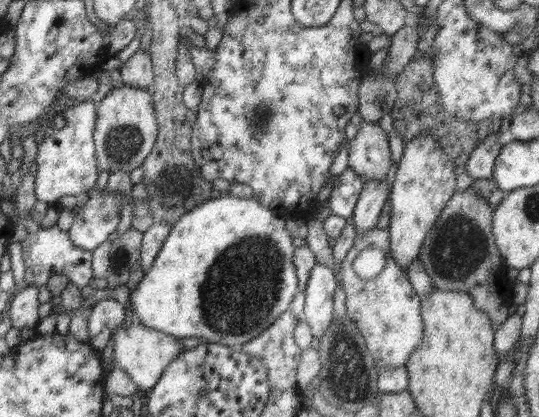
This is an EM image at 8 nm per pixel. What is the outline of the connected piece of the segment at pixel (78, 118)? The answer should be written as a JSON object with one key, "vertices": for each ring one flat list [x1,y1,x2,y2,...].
{"vertices":[[91,100,86,102,81,102,80,104,75,102,74,105,66,107,65,111,63,111,62,114,65,117,65,121,66,121,65,126,59,130,55,130,51,136,44,138,43,142,38,144,38,152,37,152,37,157,35,159,36,180,34,182,35,182,36,198,41,199,41,201,45,201,45,203,48,203,50,205,55,205,55,204,57,205,59,199,61,199,61,197,65,197,65,195,74,195,76,197,82,198,85,195,85,193,87,193,91,188,95,187,95,181,97,181,97,176,100,173,100,169,96,164,96,155,95,155,96,147,93,139,93,132,96,124,96,103]]}

